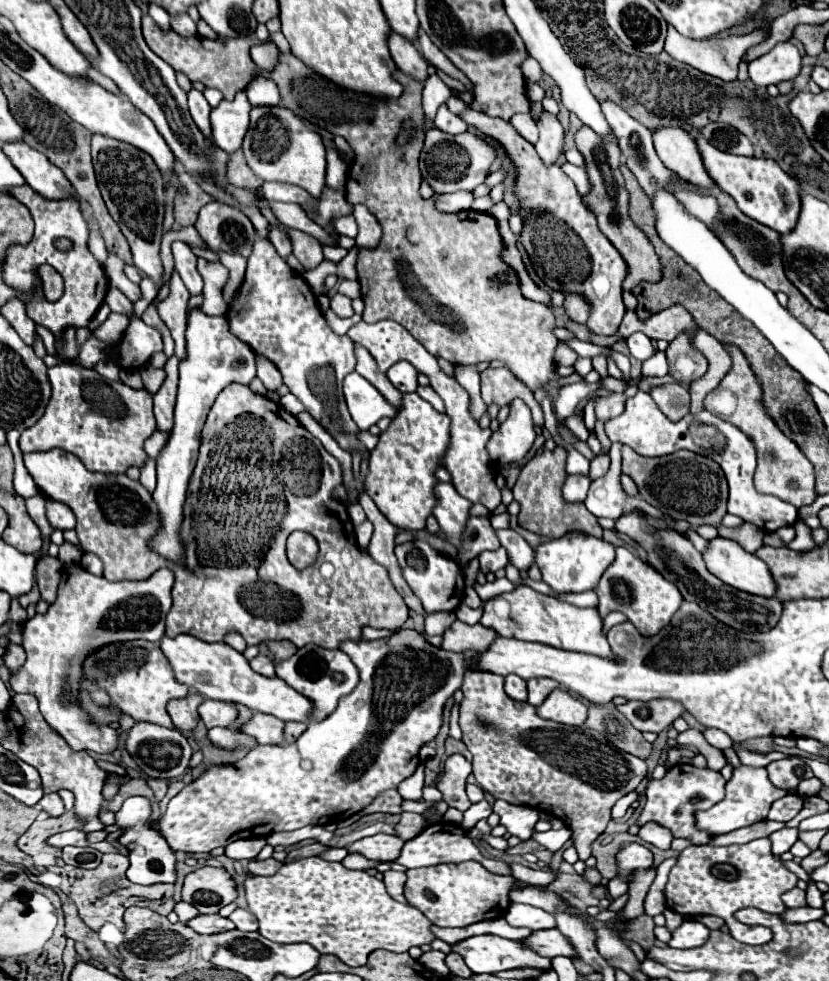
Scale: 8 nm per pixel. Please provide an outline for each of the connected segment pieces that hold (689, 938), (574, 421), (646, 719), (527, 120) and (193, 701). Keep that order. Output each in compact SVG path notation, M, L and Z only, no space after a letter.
M684 921L674 933L672 941L668 943L674 949L690 949L690 947L700 947L708 941L710 929L700 923L700 921Z
M580 413L570 415L564 423L566 423L566 427L568 427L576 437L580 437L582 441L586 441L586 439L588 439L588 429L586 429L584 419L582 419L582 415L580 415Z
M654 699L654 701L626 701L624 705L616 705L616 709L638 729L638 731L652 731L652 733L660 733L666 727L672 725L672 721L684 713L684 707L680 703L674 701L666 701L666 699Z
M518 113L518 115L514 115L514 117L510 119L510 123L514 125L514 129L516 129L520 135L524 135L526 141L530 141L530 143L536 143L536 141L538 141L538 125L536 125L536 121L532 119L530 113Z
M190 693L184 699L174 699L168 703L168 713L172 717L172 723L180 731L192 731L198 723L198 705L204 701L202 695Z

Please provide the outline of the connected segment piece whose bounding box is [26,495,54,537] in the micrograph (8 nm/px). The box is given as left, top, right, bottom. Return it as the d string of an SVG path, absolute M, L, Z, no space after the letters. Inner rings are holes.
M36 495L36 497L30 497L26 499L26 507L28 507L28 513L32 517L32 521L40 527L42 535L48 535L54 531L54 527L50 527L48 519L46 519L46 509L44 509L44 497L42 495Z

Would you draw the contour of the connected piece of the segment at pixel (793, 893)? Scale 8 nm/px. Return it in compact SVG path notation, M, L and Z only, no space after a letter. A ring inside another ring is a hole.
M794 887L782 895L782 900L788 908L806 906L806 893L804 890L801 890L798 887Z

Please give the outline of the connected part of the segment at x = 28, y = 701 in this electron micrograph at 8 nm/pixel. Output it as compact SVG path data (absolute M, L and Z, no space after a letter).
M12 695L12 705L6 711L6 721L10 727L10 737L2 739L2 745L8 751L12 751L16 757L20 757L24 763L38 769L44 793L70 789L76 797L74 813L82 823L80 829L86 833L103 830L104 825L98 819L98 813L104 803L102 785L106 779L106 771L102 771L86 751L74 751L66 743L66 739L42 719L34 695Z

